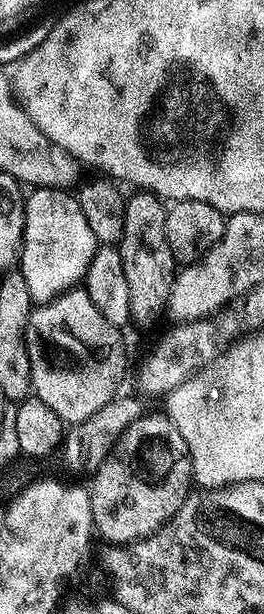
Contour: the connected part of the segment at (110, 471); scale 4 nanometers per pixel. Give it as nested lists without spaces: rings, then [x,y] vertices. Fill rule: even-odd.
[[[142,413],[123,431],[117,442],[109,449],[109,455],[92,471],[93,483],[88,483],[89,499],[91,500],[91,516],[93,529],[98,535],[105,537],[109,544],[131,544],[138,538],[153,534],[160,526],[171,520],[179,508],[187,500],[194,485],[193,465],[187,444],[183,436],[179,436],[179,428],[164,413]]]

